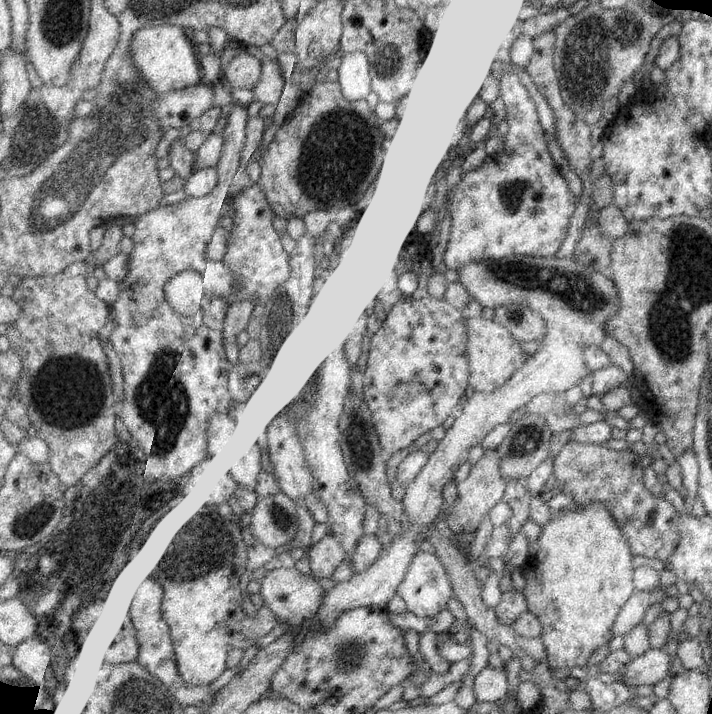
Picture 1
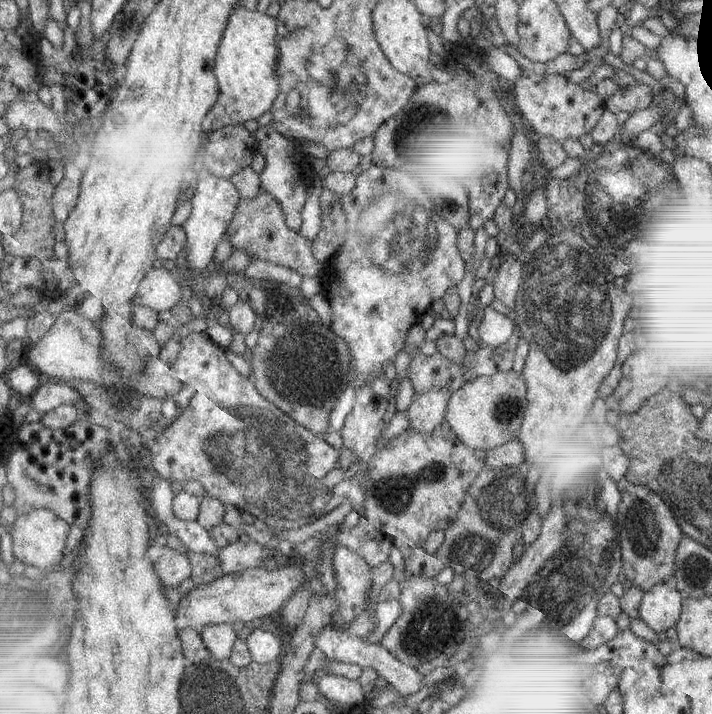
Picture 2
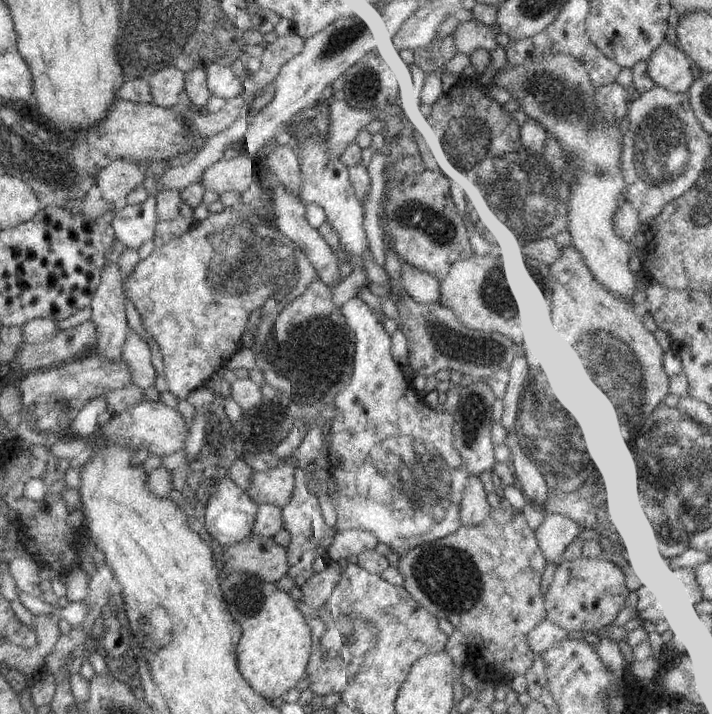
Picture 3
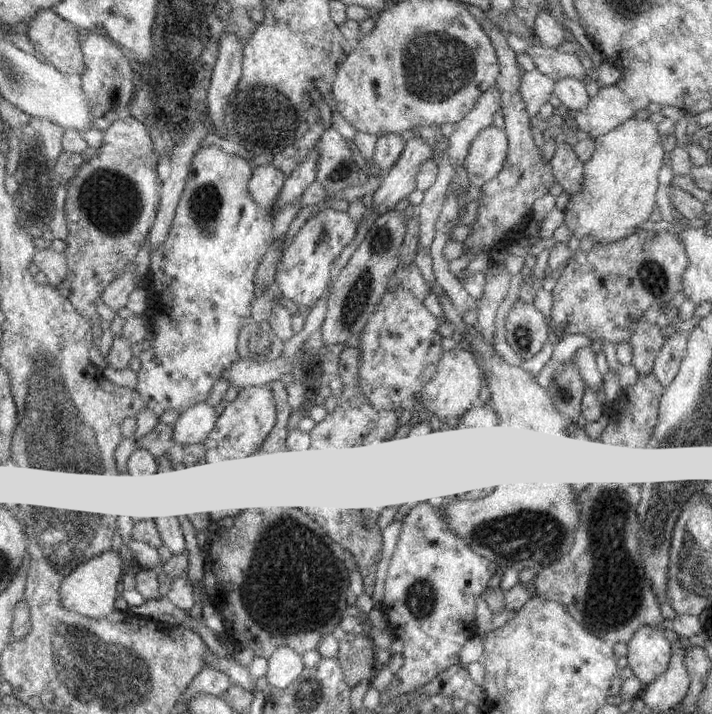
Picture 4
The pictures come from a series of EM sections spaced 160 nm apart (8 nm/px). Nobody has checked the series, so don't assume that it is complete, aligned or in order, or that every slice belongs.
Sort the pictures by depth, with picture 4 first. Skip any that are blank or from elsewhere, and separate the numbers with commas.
4, 1, 3, 2

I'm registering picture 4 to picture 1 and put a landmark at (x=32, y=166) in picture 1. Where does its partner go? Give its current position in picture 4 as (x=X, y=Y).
(x=8, y=396)

